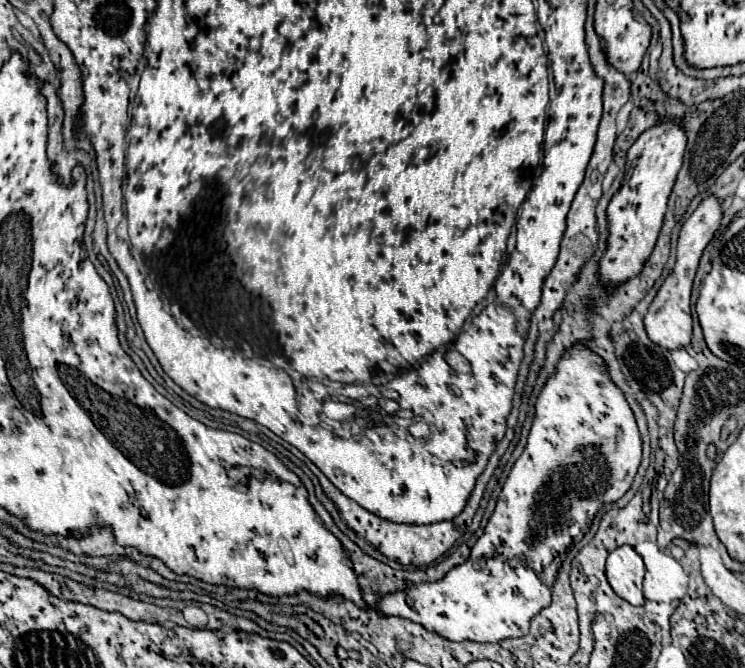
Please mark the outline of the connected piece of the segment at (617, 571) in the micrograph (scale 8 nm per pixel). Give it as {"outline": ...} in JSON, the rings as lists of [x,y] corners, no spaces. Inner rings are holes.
{"outline":[[[622,545],[608,555],[606,561],[606,577],[612,585],[614,593],[626,599],[632,605],[644,605],[642,595],[642,579],[644,579],[644,561],[640,555],[630,547]]]}

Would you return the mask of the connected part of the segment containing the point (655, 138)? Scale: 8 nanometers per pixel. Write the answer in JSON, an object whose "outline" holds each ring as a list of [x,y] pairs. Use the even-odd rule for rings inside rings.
{"outline":[[[668,121],[644,131],[636,139],[636,143],[628,149],[624,183],[618,189],[618,193],[614,193],[606,209],[610,235],[596,269],[598,283],[604,289],[606,297],[612,295],[612,289],[616,289],[616,285],[636,277],[636,273],[644,269],[646,259],[652,255],[666,213],[666,201],[672,191],[676,173],[682,165],[684,147],[686,147],[686,135],[682,127]]]}

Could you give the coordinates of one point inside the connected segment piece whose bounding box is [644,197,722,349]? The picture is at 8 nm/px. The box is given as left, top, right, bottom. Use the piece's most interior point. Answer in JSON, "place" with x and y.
{"place":[668,322]}

